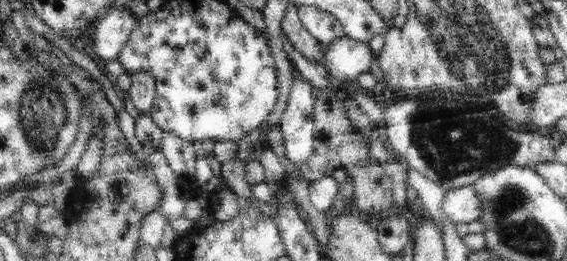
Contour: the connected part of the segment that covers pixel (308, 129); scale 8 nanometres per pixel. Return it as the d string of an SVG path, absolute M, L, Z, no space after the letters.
M297 68L291 71L293 84L279 127L282 131L287 159L305 163L314 148L315 134L312 118L314 108L312 89L314 87L303 78Z

